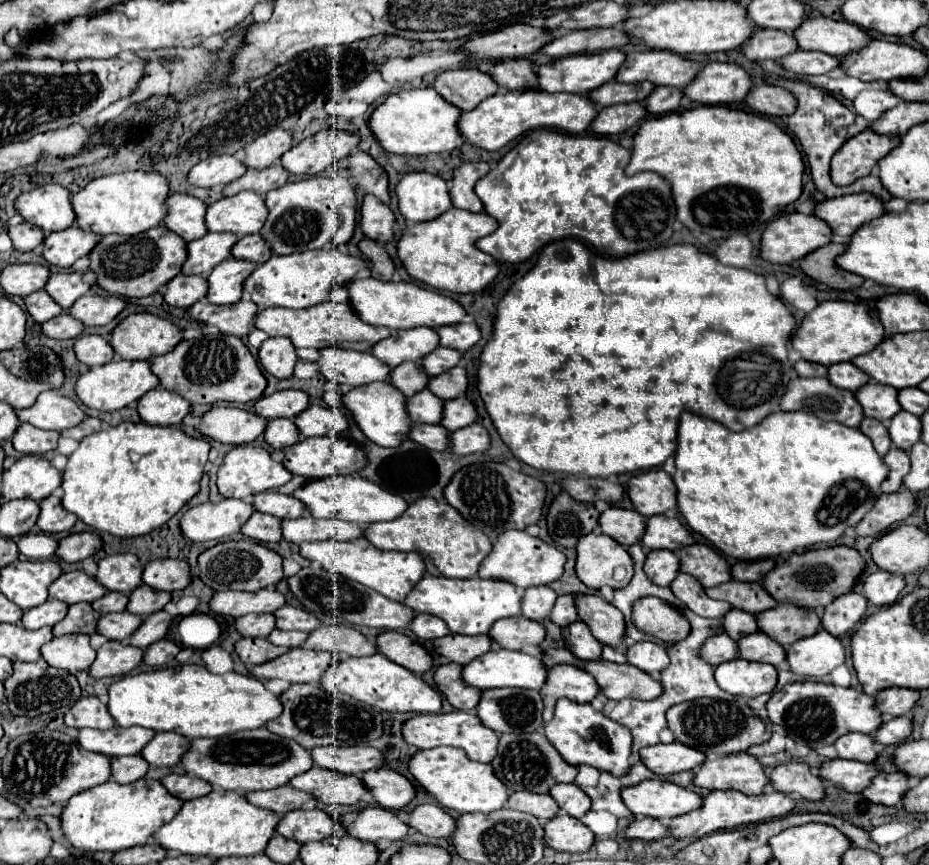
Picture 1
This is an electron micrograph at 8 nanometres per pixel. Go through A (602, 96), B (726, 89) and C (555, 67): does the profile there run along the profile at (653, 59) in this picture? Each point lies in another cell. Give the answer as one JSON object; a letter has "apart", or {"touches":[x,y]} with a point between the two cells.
{"A":{"touches":[636,82]},"B":{"touches":[693,78]},"C":{"touches":[620,67]}}

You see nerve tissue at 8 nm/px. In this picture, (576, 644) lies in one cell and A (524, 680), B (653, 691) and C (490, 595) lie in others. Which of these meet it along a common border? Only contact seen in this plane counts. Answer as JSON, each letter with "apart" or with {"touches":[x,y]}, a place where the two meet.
{"A":"apart","B":{"touches":[581,658]},"C":"apart"}

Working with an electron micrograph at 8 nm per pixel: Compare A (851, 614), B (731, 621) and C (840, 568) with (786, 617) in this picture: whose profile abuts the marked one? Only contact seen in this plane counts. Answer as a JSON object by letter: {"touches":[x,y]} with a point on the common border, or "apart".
{"A":{"touches":[820,619]},"B":{"touches":[757,622]},"C":{"touches":[799,606]}}

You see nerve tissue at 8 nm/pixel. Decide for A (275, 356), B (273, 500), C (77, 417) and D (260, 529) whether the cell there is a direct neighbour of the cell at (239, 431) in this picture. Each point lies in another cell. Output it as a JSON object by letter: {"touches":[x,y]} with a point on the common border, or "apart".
{"A":"apart","B":"apart","C":"apart","D":"apart"}

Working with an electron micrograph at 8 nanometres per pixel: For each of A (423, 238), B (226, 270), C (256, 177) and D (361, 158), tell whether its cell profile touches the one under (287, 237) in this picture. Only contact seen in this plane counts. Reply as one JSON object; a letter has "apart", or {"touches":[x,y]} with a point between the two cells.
{"A":"apart","B":"apart","C":{"touches":[277,188]},"D":{"touches":[351,181]}}

